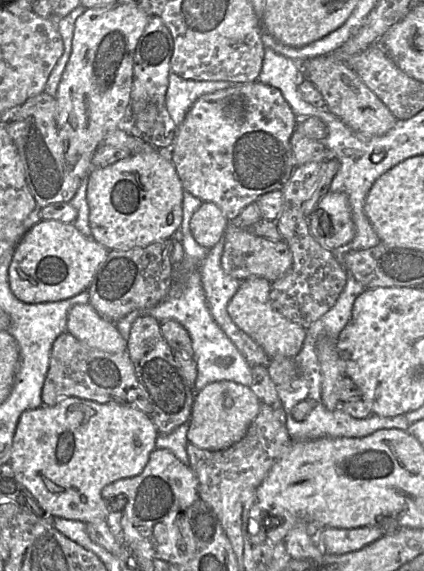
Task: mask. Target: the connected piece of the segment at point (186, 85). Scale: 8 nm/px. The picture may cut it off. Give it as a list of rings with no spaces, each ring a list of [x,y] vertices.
[[[170,71],[169,74],[169,83],[166,91],[165,97],[165,107],[167,110],[167,119],[168,122],[173,125],[175,128],[179,126],[189,109],[195,103],[195,101],[200,98],[202,95],[213,93],[219,90],[223,90],[229,88],[233,84],[227,81],[195,81],[195,80],[187,80],[179,77]]]

